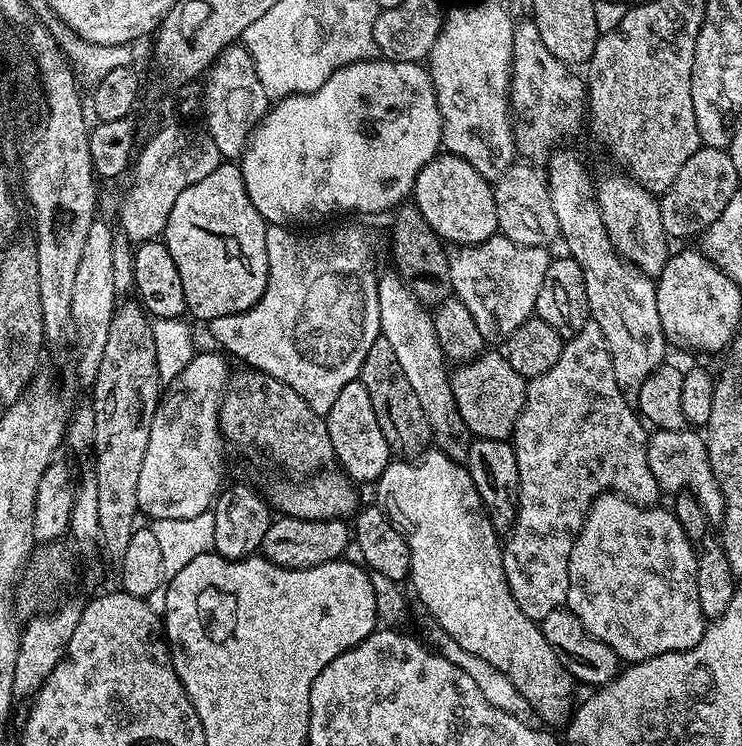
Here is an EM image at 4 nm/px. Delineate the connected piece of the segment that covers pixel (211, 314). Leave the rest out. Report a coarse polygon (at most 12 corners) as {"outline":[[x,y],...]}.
{"outline":[[239,167],[187,186],[162,239],[201,322],[252,308],[266,230]]}

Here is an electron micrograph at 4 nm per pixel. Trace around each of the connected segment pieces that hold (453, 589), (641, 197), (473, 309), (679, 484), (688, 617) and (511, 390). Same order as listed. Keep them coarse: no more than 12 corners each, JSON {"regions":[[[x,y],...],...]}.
{"regions":[[[393,459],[375,503],[435,627],[514,682],[541,725],[572,675],[522,614],[467,467]],[[628,174],[594,188],[616,253],[659,278],[670,255],[659,199]],[[497,234],[449,255],[486,342],[533,319],[547,247]],[[653,431],[646,462],[661,493],[687,493],[723,521],[705,437]],[[599,496],[568,611],[624,662],[704,637],[676,515]],[[485,351],[450,379],[458,414],[482,440],[508,440],[526,380]]]}

